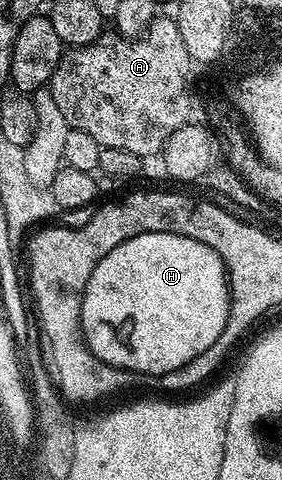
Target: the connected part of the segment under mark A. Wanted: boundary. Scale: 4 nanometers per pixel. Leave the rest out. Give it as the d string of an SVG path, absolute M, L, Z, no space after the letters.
M158 16L137 39L121 38L114 32L100 36L89 45L71 47L60 58L48 89L61 109L69 129L89 133L102 148L125 149L141 158L163 151L167 140L191 119L193 100L185 95L188 76L194 63L183 43L182 34L173 17Z

